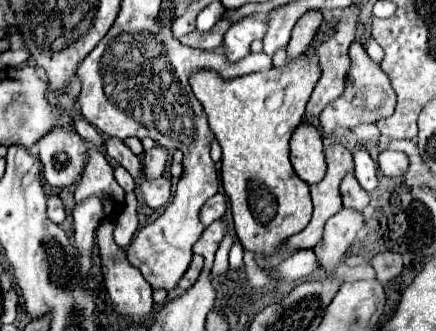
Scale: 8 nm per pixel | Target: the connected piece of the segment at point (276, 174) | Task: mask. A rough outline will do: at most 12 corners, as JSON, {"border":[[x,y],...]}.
{"border":[[306,51],[190,85],[222,147],[246,251],[274,253],[312,217],[288,159],[318,63]]}

